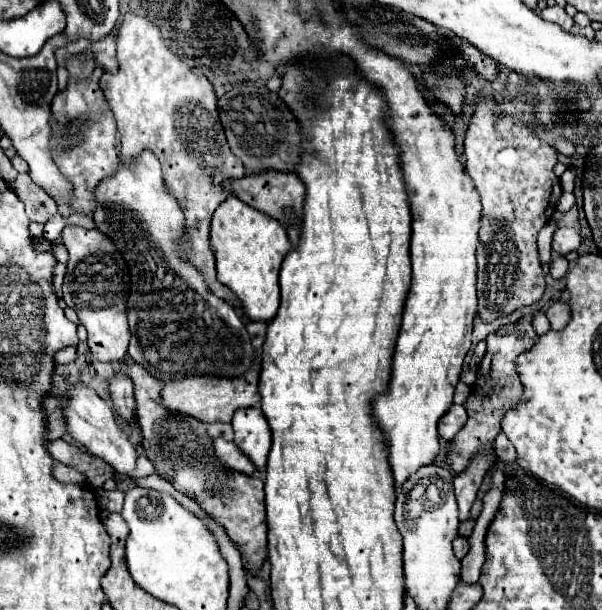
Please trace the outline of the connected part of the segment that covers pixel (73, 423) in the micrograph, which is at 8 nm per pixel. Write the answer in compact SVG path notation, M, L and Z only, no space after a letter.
M73 386L69 390L69 404L63 412L73 440L85 446L85 450L93 456L105 460L117 472L117 476L131 478L131 470L135 470L137 462L137 450L131 444L129 434L117 424L113 410L95 394L95 390L91 390L89 386Z

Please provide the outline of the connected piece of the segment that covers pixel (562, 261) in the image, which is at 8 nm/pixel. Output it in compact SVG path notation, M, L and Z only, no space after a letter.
M555 254L555 256L551 258L549 272L551 272L551 276L553 276L553 278L563 278L563 276L565 276L565 272L567 272L567 266L569 266L567 258L565 258L565 256Z

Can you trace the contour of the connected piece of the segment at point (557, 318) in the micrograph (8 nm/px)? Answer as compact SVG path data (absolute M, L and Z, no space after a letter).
M555 302L553 306L549 306L549 310L545 314L547 314L553 330L561 330L569 322L569 306L567 304Z

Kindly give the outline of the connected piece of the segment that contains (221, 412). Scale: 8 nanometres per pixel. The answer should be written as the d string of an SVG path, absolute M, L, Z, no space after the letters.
M253 364L253 368L235 380L229 378L213 378L213 376L191 376L177 382L167 382L161 390L161 402L169 412L193 416L205 424L213 422L231 422L233 414L241 408L251 408L259 404L259 392L257 392L257 380L259 380L259 366Z

